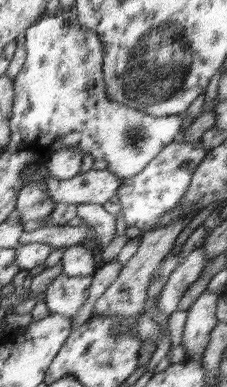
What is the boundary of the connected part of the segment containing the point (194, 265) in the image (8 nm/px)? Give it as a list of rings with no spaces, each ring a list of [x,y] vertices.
[[[201,246],[197,250],[190,252],[184,262],[169,275],[166,285],[162,288],[162,293],[158,297],[158,310],[170,316],[177,311],[180,299],[184,297],[186,290],[200,277],[202,270],[206,267],[210,259],[207,259],[205,248]]]

